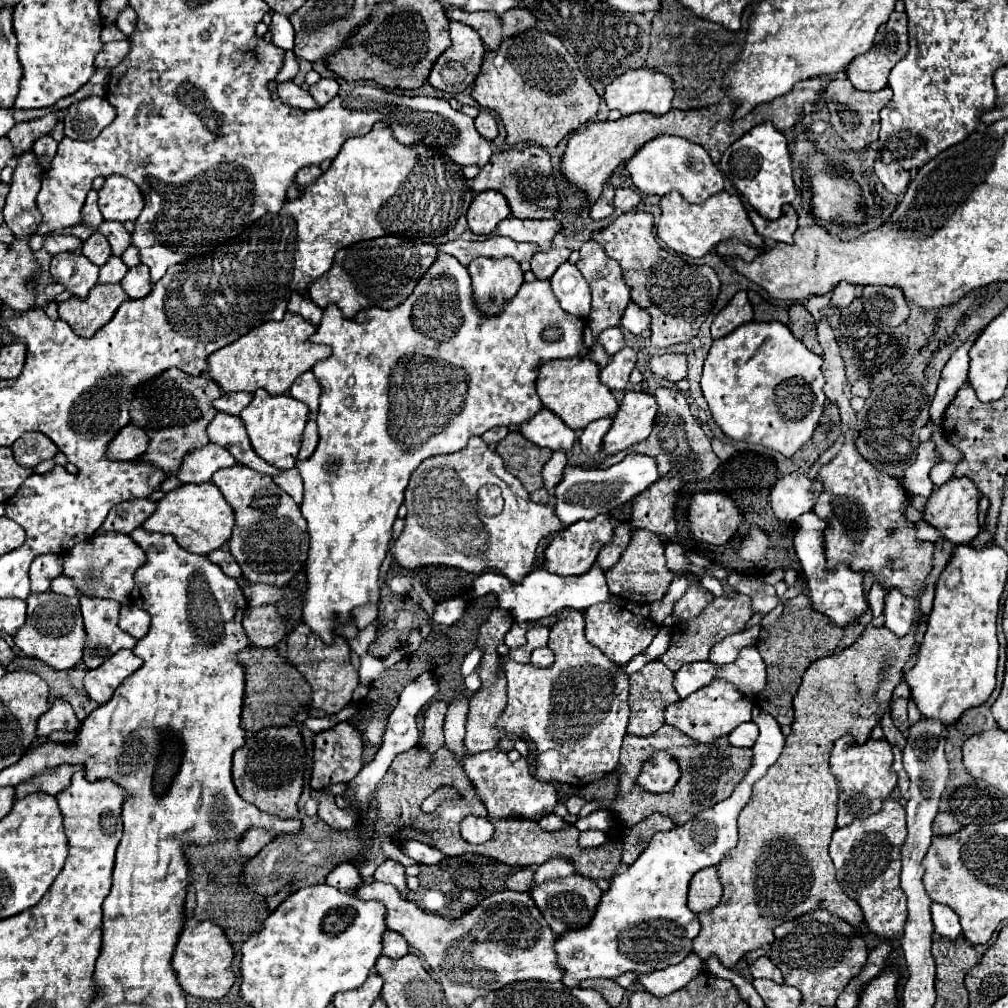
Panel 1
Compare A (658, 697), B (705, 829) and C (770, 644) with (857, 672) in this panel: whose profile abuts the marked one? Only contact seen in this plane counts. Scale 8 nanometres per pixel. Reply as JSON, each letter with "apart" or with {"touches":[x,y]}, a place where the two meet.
{"A":"apart","B":{"touches":[749,800]},"C":{"touches":[801,681]}}

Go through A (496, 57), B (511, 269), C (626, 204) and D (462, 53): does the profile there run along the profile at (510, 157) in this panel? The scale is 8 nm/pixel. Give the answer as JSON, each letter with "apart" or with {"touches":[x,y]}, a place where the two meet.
{"A":{"touches":[530,143]},"B":"apart","C":"apart","D":"apart"}

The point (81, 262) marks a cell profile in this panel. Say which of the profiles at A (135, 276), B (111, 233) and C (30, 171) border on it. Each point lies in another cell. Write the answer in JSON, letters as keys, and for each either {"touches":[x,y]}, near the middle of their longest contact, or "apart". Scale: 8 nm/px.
{"A":"apart","B":"apart","C":"apart"}

